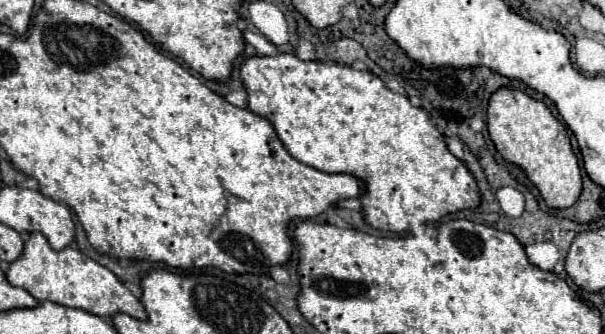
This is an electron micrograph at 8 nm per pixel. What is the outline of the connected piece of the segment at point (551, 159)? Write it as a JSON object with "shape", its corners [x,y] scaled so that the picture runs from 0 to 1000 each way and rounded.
{"shape":[[[825,263],[808,293],[805,389],[821,455],[861,497],[874,539],[888,557],[904,617],[940,623],[960,581],[960,503],[944,443],[934,377],[911,341],[901,305],[878,293],[858,263]]]}

